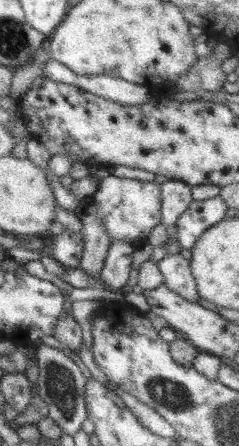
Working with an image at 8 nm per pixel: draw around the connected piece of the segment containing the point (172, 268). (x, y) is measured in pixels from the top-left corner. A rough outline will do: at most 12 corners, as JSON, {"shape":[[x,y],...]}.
{"shape":[[181,254],[156,263],[164,284],[190,302],[200,295],[190,260]]}

